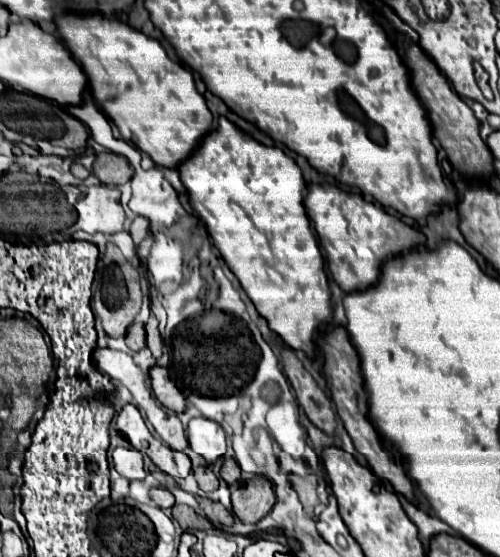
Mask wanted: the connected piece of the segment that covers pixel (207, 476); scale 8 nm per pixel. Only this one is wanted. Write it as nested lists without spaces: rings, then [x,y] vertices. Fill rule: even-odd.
[[[202,465],[196,467],[194,477],[196,477],[202,491],[214,491],[218,487],[218,477],[208,467],[202,467]]]

